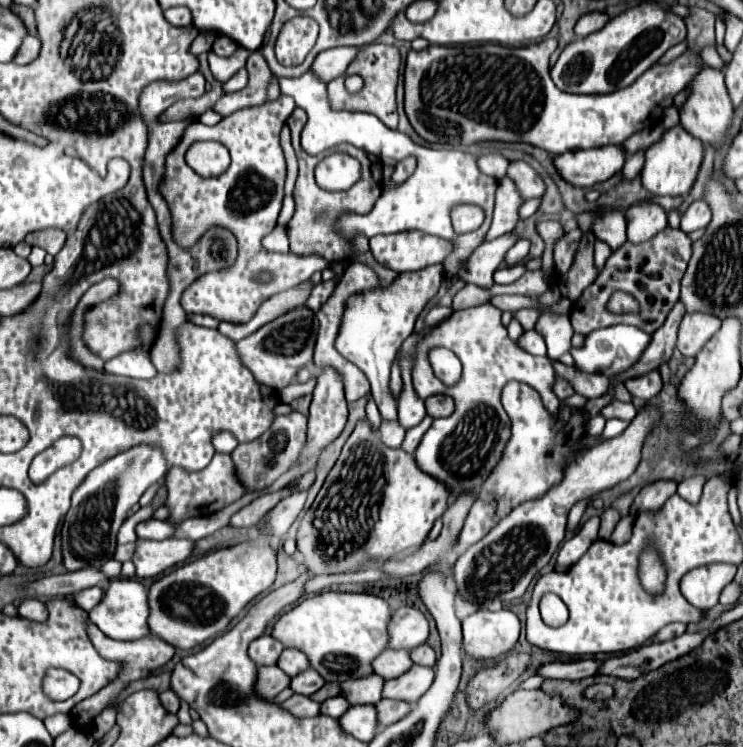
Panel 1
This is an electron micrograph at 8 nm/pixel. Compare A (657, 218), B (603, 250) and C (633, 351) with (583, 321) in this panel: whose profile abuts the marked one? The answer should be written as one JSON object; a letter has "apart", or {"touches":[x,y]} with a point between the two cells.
{"A":{"touches":[647,240]},"B":{"touches":[605,262]},"C":{"touches":[620,323]}}

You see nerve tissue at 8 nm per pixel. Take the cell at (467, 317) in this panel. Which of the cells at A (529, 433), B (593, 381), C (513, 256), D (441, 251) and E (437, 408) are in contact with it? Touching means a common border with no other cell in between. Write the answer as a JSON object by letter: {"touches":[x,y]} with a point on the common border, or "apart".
{"A":{"touches":[510,421]},"B":{"touches":[553,368]},"C":"apart","D":"apart","E":{"touches":[450,397]}}

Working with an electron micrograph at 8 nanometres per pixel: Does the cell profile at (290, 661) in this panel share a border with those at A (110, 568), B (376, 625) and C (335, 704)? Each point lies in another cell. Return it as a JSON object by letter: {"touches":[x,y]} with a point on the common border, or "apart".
{"A":"apart","B":{"touches":[300,651]},"C":"apart"}

